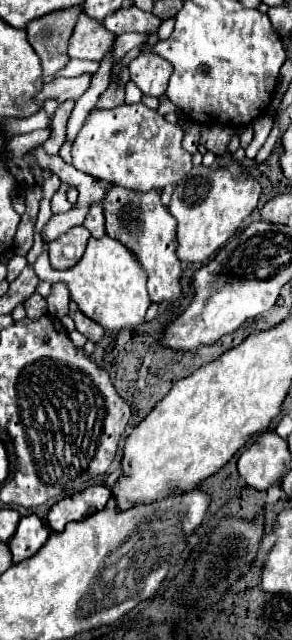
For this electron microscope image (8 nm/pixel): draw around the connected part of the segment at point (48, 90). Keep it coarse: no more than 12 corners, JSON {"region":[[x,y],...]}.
{"region":[[89,74],[45,82],[33,100],[59,104],[77,100],[89,88]]}

